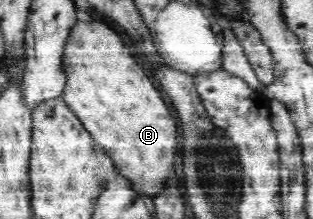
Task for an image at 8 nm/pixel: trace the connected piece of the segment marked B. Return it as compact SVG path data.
M79 22L71 31L65 55L68 79L63 98L96 143L112 151L117 173L131 179L141 195L155 200L176 169L179 121L154 87L146 70L134 63L122 37L102 22Z

